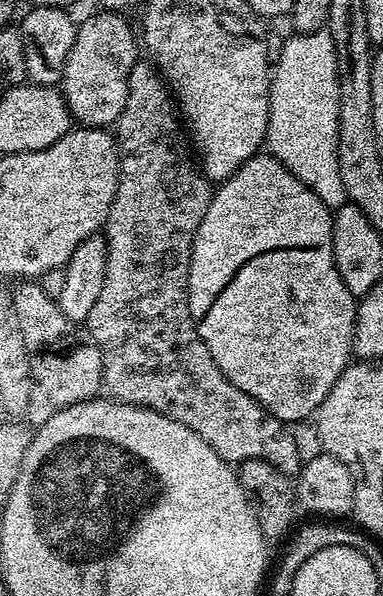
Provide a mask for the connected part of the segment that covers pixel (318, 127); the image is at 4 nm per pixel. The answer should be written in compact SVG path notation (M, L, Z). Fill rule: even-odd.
M280 45L277 50L279 59L274 59L273 73L270 75L271 95L269 96L269 124L267 125L267 136L265 139L266 149L281 163L285 168L289 168L289 172L293 172L293 176L297 176L297 180L301 180L301 184L305 184L305 188L309 188L313 192L313 196L317 196L317 200L321 200L332 208L348 205L347 193L345 192L345 184L341 184L341 168L337 168L337 140L339 139L339 77L337 76L337 56L331 58L331 50L287 50Z

